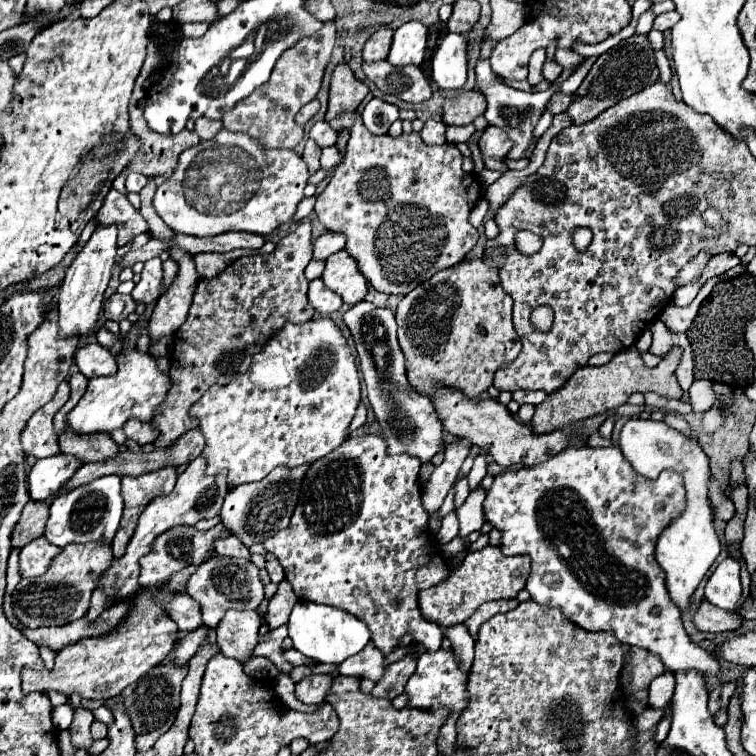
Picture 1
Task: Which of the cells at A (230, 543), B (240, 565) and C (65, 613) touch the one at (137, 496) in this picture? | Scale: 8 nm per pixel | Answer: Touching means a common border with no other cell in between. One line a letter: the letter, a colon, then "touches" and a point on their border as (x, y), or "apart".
A: apart
B: apart
C: touches (111, 550)

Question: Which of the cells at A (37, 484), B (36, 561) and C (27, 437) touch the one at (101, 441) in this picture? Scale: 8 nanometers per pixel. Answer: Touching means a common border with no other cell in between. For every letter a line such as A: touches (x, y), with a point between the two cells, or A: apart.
A: touches (72, 456)
B: apart
C: touches (58, 445)

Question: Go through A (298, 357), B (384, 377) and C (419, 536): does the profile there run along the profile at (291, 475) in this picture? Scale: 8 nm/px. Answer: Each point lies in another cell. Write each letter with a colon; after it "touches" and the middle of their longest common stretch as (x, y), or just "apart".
A: touches (272, 471)
B: apart
C: touches (294, 507)

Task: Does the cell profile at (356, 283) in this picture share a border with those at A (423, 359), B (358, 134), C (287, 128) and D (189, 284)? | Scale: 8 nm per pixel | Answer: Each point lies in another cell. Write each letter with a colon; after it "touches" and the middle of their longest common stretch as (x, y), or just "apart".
A: apart
B: touches (356, 265)
C: apart
D: apart

